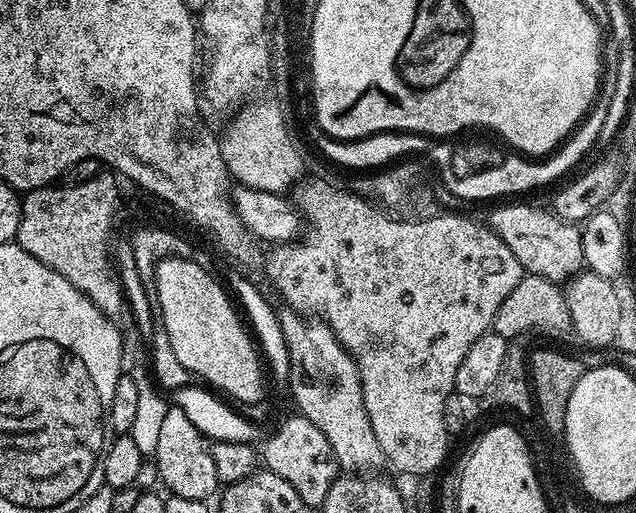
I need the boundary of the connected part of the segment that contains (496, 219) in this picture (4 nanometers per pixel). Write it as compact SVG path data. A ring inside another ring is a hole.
M525 203L507 205L492 213L489 225L521 261L526 272L563 283L578 274L584 264L581 229L547 211Z

